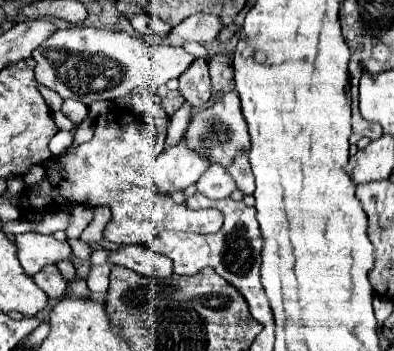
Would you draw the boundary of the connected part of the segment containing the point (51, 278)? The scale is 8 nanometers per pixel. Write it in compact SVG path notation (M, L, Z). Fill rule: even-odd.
M51 264L51 266L45 266L39 274L33 276L33 280L37 282L37 286L49 296L49 298L63 298L65 296L65 288L67 288L67 282L61 278L59 270Z

